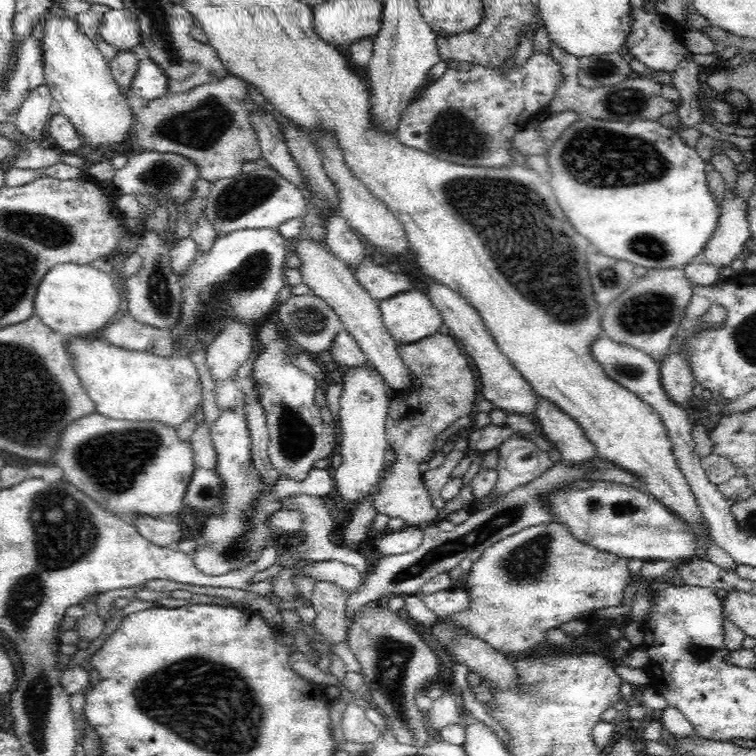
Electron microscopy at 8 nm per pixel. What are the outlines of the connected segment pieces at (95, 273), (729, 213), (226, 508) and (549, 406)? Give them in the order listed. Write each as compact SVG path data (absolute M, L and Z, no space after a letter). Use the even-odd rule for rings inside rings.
M56 263L40 279L33 304L33 312L59 335L97 336L120 306L120 293L113 276L90 265Z
M737 190L724 192L714 234L703 247L705 262L716 269L730 266L734 259L744 254L746 241L752 239L747 221L747 207L736 192Z
M222 410L221 415L213 422L209 428L214 451L216 451L216 471L222 481L222 494L220 497L220 508L204 518L200 524L200 539L204 540L205 545L197 546L196 550L190 554L194 561L194 566L200 570L200 573L206 576L216 577L223 576L232 570L242 570L250 566L256 560L252 554L262 552L270 542L272 542L272 530L268 525L269 519L279 511L283 511L285 498L296 499L302 495L316 495L326 497L334 493L334 483L332 471L312 468L310 474L304 480L293 480L292 478L283 478L279 476L274 484L265 484L261 480L260 474L253 466L251 456L251 437L248 434L246 413L240 410Z
M537 395L535 418L544 438L560 451L560 461L565 464L584 464L584 461L596 457L594 446L580 425L552 401L540 395Z

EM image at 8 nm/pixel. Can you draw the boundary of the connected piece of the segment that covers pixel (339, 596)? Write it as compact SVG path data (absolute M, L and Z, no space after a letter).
M317 582L308 599L316 611L314 627L332 644L346 641L348 621L345 608L350 595L334 582Z

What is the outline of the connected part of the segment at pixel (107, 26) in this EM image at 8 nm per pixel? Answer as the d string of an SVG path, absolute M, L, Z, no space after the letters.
M110 9L103 14L101 38L118 50L132 49L140 44L140 29L135 14L125 10Z

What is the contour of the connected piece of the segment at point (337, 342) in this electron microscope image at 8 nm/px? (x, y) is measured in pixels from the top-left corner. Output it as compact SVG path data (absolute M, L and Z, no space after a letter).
M344 328L334 337L333 343L329 348L330 358L332 362L338 366L349 367L373 367L373 364L367 360L354 337Z

